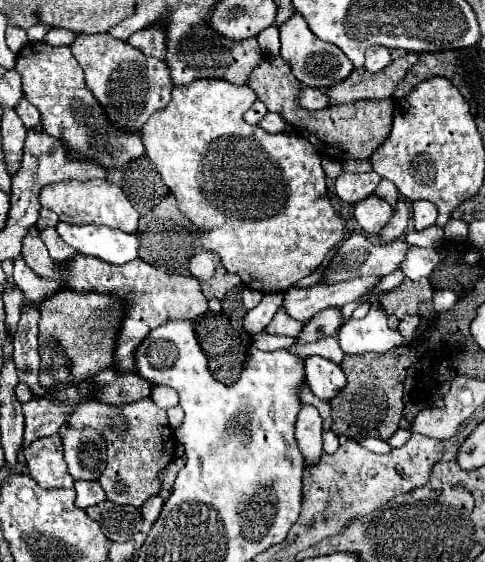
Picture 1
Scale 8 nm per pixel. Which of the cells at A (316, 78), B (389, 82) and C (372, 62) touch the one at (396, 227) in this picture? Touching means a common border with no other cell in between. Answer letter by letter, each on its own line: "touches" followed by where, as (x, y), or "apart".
A: apart
B: apart
C: apart

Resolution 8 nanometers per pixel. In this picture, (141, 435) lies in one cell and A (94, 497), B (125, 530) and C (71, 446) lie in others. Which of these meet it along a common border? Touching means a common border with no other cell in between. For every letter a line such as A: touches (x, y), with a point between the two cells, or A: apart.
A: touches (102, 488)
B: touches (122, 505)
C: touches (105, 456)

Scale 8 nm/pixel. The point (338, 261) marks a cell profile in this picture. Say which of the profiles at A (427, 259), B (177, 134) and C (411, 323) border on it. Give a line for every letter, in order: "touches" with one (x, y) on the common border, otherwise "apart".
A: touches (403, 257)
B: touches (341, 241)
C: apart

